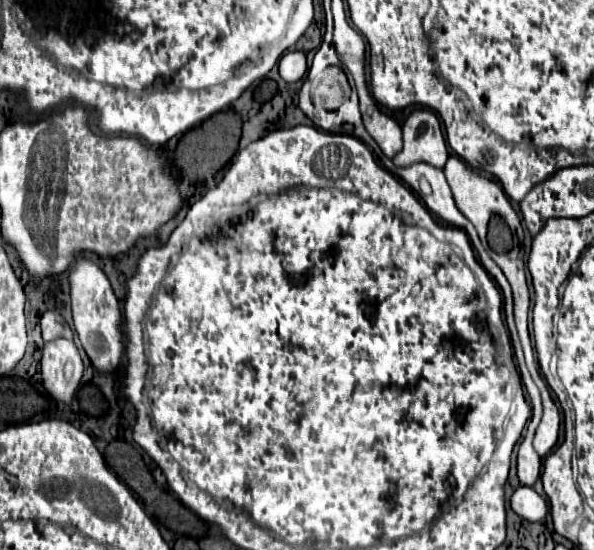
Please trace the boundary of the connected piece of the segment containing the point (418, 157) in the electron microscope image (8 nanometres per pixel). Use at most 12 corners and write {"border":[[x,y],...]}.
{"border":[[412,110],[402,124],[396,166],[442,168],[448,148],[440,120]]}

